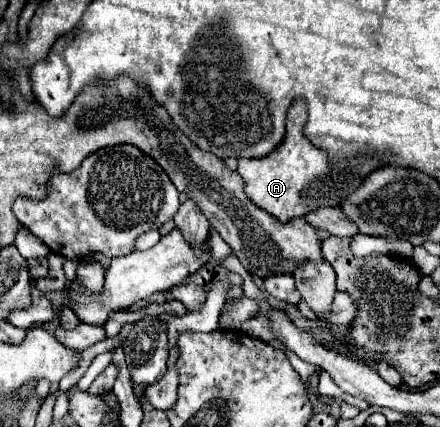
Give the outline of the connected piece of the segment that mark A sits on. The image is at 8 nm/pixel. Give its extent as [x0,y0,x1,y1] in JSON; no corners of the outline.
[238,100,380,222]

